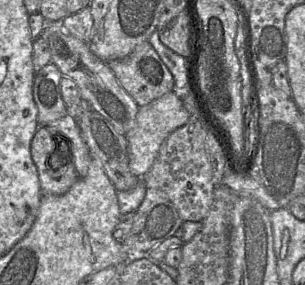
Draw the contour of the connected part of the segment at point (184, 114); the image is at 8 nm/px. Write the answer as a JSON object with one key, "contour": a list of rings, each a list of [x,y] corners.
{"contour":[[[174,91],[139,108],[133,128],[126,134],[128,141],[129,167],[134,175],[142,178],[152,167],[162,143],[177,128],[190,118],[183,102]]]}

